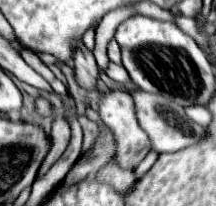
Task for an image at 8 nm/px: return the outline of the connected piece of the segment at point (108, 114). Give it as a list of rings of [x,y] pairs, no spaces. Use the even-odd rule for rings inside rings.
[[[102,91],[100,117],[112,129],[118,143],[120,169],[134,171],[138,163],[152,151],[146,131],[134,117],[134,99],[126,91]]]

